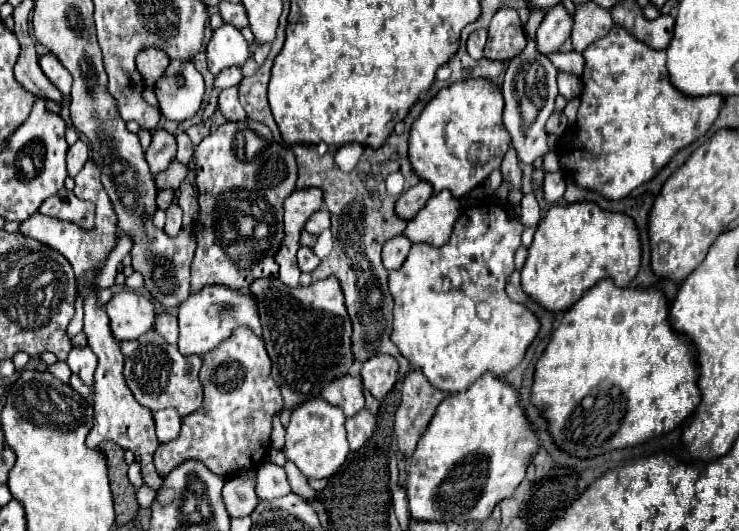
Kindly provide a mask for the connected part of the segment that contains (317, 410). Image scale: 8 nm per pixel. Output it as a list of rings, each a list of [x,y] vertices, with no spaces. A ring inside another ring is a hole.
[[[323,398],[309,400],[291,412],[291,422],[285,436],[285,456],[303,472],[305,478],[329,478],[343,466],[349,454],[345,420],[347,416],[341,412],[341,408]]]

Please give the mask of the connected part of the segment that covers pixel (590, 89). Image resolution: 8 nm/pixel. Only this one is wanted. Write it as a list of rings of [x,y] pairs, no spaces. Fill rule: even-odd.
[[[613,26],[611,32],[609,32],[603,40],[593,42],[593,44],[583,52],[583,56],[585,56],[585,72],[583,72],[583,76],[581,76],[583,90],[581,90],[581,106],[579,106],[579,114],[577,114],[577,136],[575,136],[575,132],[571,132],[571,134],[567,134],[567,136],[561,138],[561,142],[559,142],[561,166],[571,172],[573,180],[575,180],[579,186],[597,190],[597,192],[601,192],[601,194],[603,194],[605,198],[609,198],[609,200],[621,200],[621,198],[625,198],[629,192],[633,192],[637,186],[641,186],[643,182],[649,182],[681,148],[685,148],[685,146],[689,146],[691,142],[695,142],[697,138],[701,138],[701,136],[713,126],[713,122],[715,122],[717,116],[719,116],[719,110],[721,110],[721,104],[723,104],[723,96],[719,96],[719,94],[709,94],[709,96],[685,96],[685,94],[683,94],[681,90],[677,90],[677,88],[671,84],[671,80],[669,80],[669,72],[667,72],[667,66],[665,66],[665,64],[667,64],[667,54],[665,54],[665,50],[653,50],[653,48],[649,48],[649,46],[637,42],[629,32],[621,30],[619,26]]]

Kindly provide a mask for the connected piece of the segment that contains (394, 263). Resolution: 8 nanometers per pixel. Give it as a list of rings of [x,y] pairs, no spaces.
[[[397,234],[391,240],[387,240],[385,246],[383,246],[383,266],[387,270],[401,268],[401,264],[405,262],[411,246],[413,246],[413,242],[403,234]]]

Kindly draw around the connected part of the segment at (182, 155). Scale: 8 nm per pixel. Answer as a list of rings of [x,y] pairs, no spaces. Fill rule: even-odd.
[[[185,132],[179,134],[177,136],[177,144],[179,144],[179,148],[177,148],[177,160],[183,162],[183,164],[189,164],[191,156],[193,156],[193,144],[191,144],[189,136]]]

